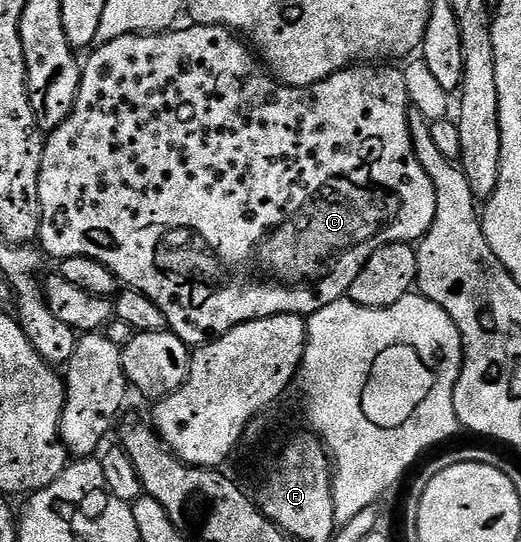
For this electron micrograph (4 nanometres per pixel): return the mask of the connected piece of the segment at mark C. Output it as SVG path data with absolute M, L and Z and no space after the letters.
M189 24L187 28L177 28L175 31L153 33L151 35L147 33L122 35L105 45L96 45L87 54L87 56L89 55L88 62L85 60L82 65L80 90L78 91L78 99L74 103L74 111L70 115L70 119L66 119L66 123L62 123L62 127L58 127L54 132L47 134L44 142L42 171L38 175L38 199L42 207L38 245L49 258L56 257L57 262L74 259L75 257L85 257L102 263L104 267L113 273L121 286L137 289L138 292L145 293L162 311L162 315L166 315L168 329L171 332L177 333L189 347L199 347L209 345L217 337L226 335L234 327L238 327L247 321L256 321L260 317L277 317L280 313L311 315L317 313L322 307L341 300L354 283L354 279L358 279L362 267L366 267L366 263L370 259L370 255L374 255L374 251L399 241L416 243L423 238L428 228L434 223L436 200L434 199L434 183L430 183L430 175L426 175L426 171L422 171L422 163L418 163L418 155L414 151L412 132L408 122L410 102L404 75L399 68L397 70L391 69L393 66L388 63L357 63L338 71L334 75L330 75L326 79L322 79L318 83L299 89L293 85L283 84L277 81L275 76L270 75L269 70L254 56L253 50L233 30L223 29L220 25Z

